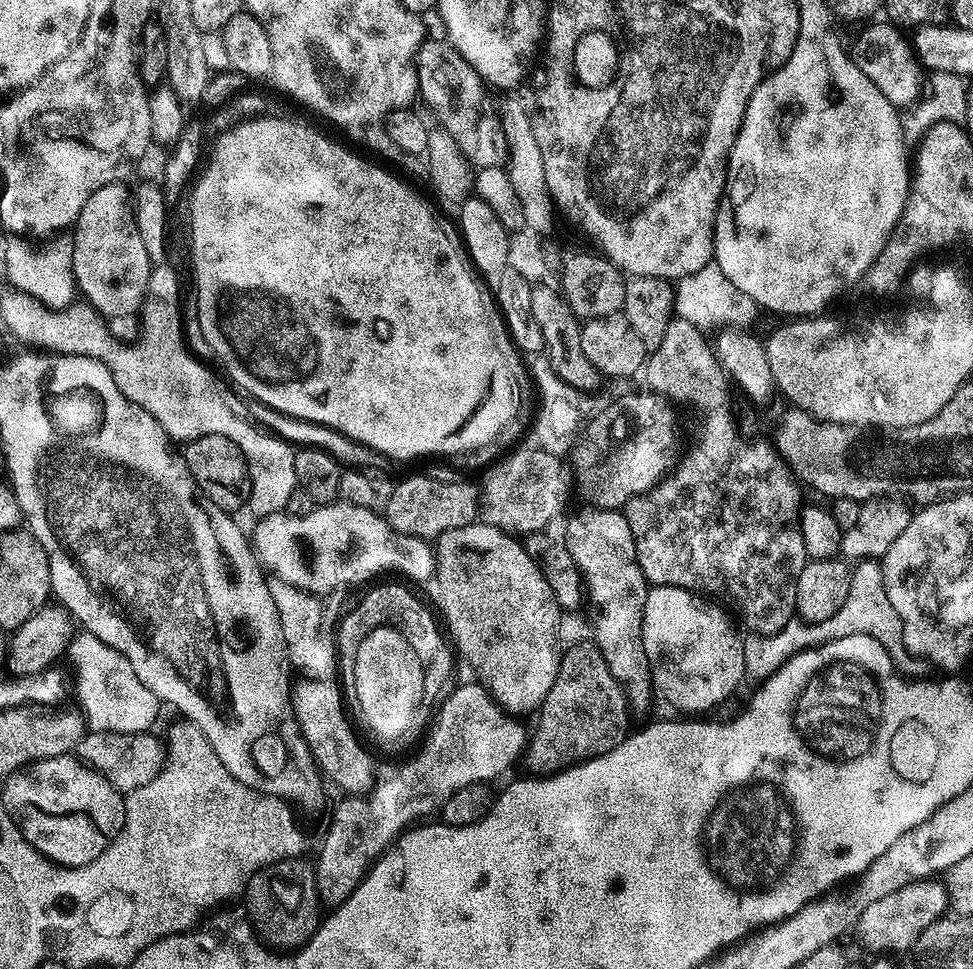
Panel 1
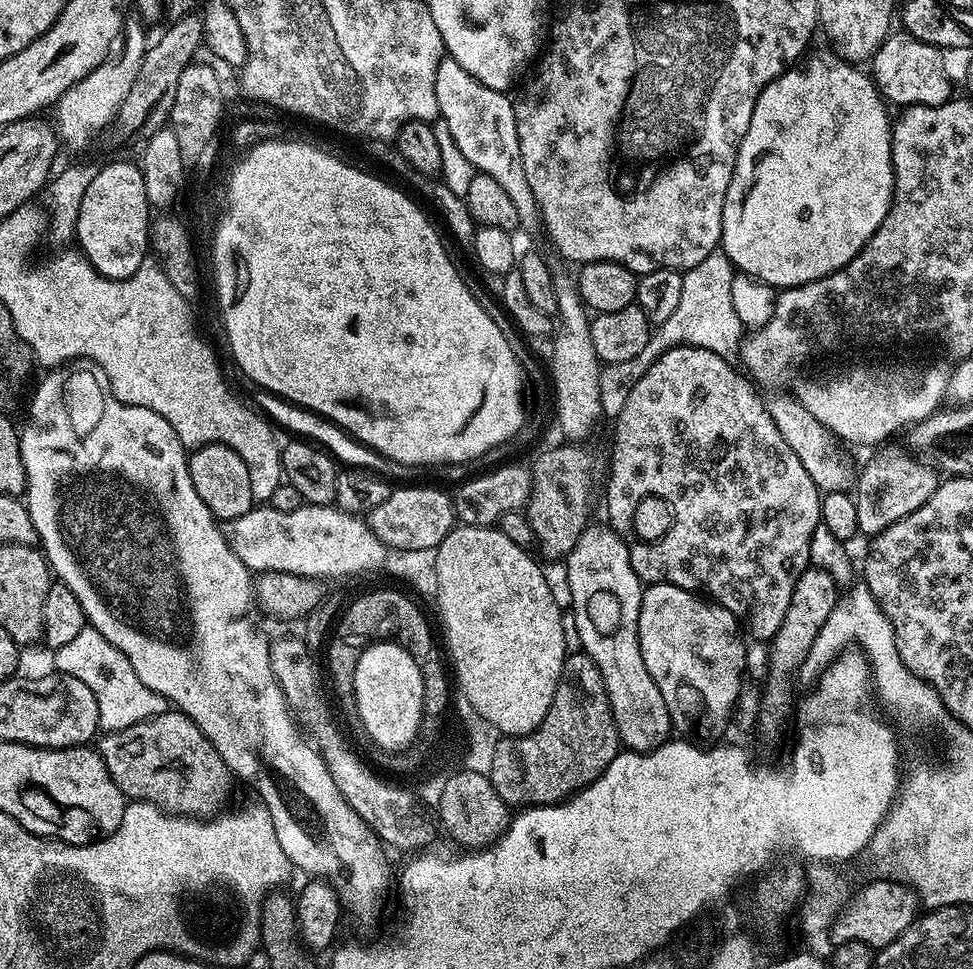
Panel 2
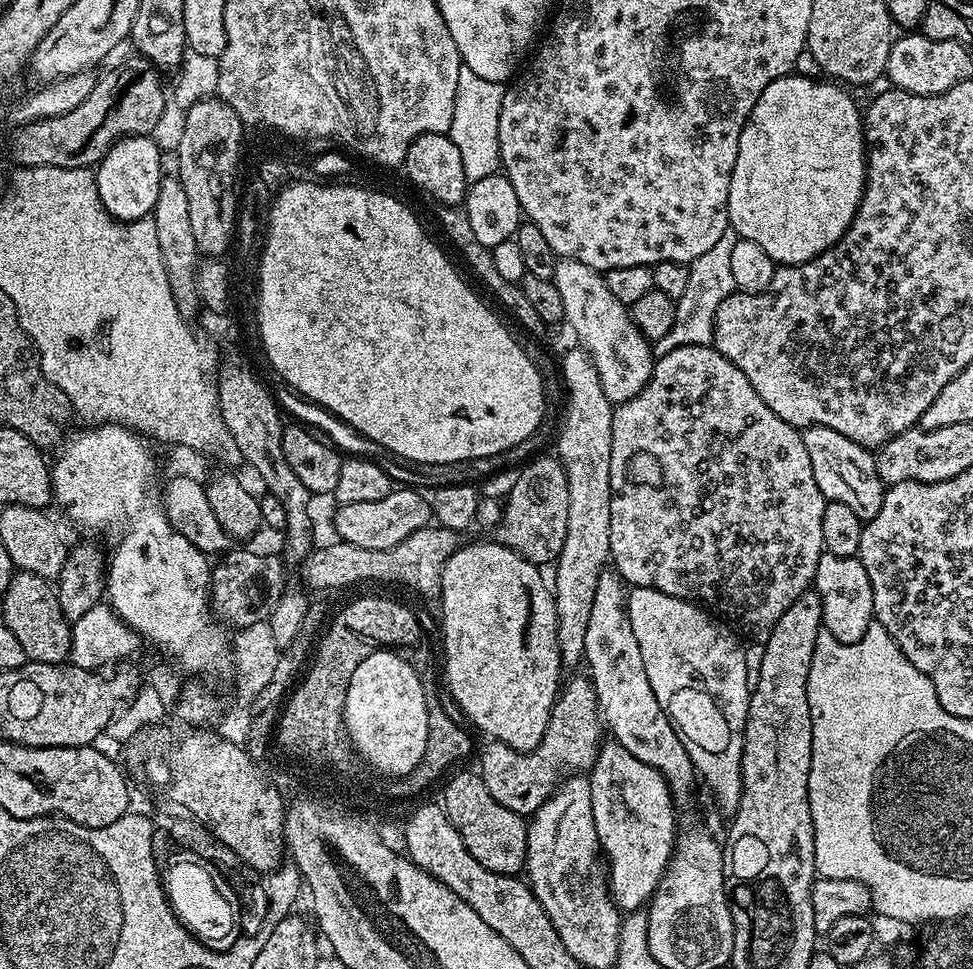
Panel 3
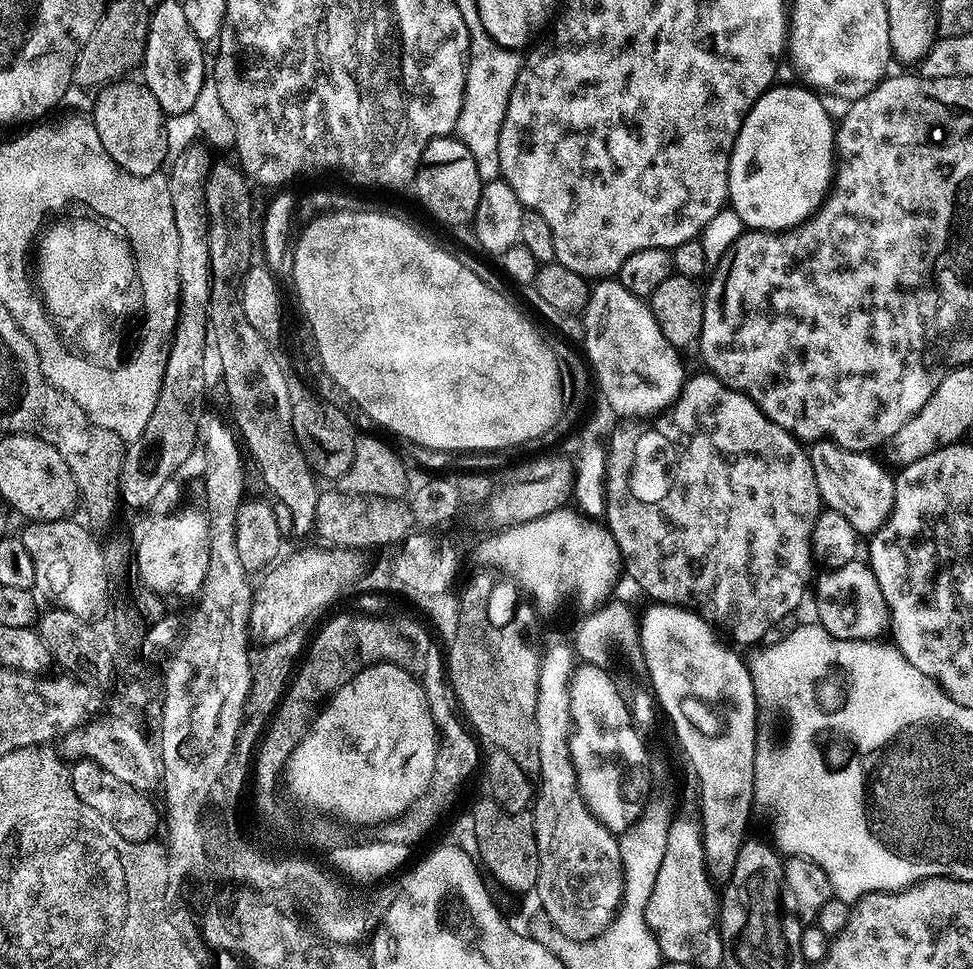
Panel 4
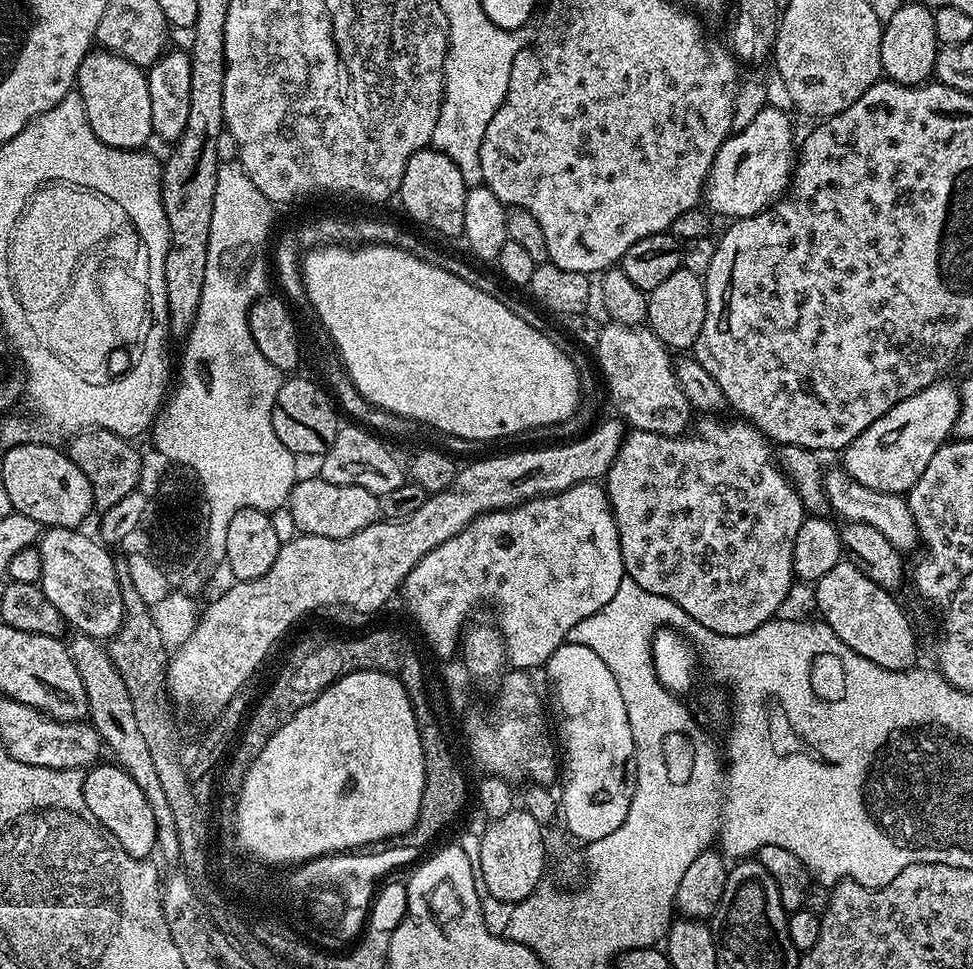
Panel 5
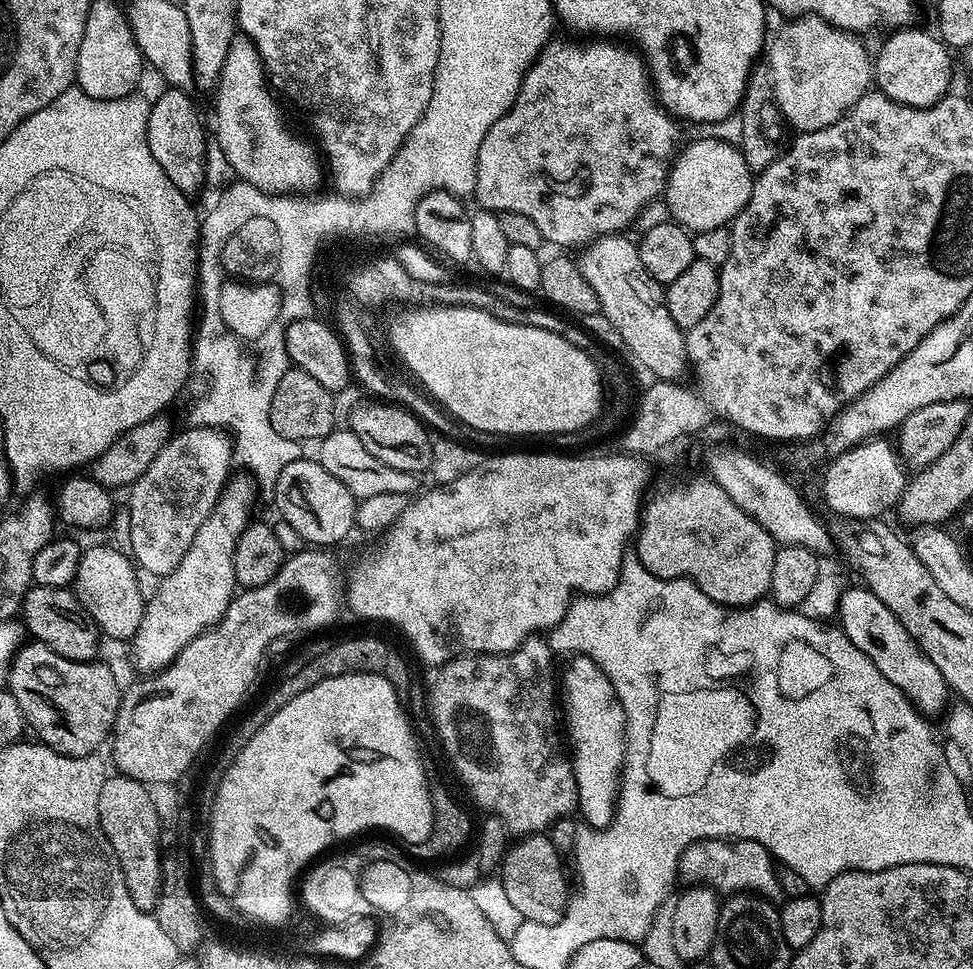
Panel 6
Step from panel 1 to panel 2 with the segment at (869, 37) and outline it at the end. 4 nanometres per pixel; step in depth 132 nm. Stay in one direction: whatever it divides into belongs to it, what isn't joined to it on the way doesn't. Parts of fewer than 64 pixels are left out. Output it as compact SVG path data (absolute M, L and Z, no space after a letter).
M907 34L896 35L887 36L870 61L870 75L885 101L889 105L900 104L899 106L938 106L953 99L952 80L944 65L945 53L926 42L918 42Z

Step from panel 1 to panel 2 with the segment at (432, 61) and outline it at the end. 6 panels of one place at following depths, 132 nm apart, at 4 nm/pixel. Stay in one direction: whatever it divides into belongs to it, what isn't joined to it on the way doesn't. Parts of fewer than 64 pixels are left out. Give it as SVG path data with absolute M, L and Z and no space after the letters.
M451 58L440 63L435 90L440 107L439 119L450 130L458 150L462 151L481 175L491 176L506 191L517 211L519 229L530 236L541 235L543 220L522 161L513 97L478 82Z

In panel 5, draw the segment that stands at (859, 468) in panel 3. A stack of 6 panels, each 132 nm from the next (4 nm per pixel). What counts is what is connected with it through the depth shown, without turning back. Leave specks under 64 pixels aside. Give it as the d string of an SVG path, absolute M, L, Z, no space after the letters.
M842 468L827 469L824 475L824 493L827 494L831 511L840 514L843 521L874 527L892 546L901 553L908 553L919 547L919 532L913 515L910 514L907 499L900 494L872 490L862 486L860 482Z

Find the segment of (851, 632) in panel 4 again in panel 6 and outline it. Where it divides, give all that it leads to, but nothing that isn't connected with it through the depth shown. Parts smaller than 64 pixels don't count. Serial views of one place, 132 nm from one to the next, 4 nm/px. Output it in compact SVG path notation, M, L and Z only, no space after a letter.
M857 586L845 587L841 591L838 627L846 634L846 638L850 638L850 642L854 642L854 646L858 646L858 650L862 650L862 654L866 654L866 658L870 658L870 662L874 662L874 666L878 666L878 670L891 684L898 686L898 690L908 697L919 713L935 718L940 711L939 716L949 707L950 689L938 666L934 666L934 662L922 654L918 642L906 634L906 626L902 626L902 622L898 622L898 618L894 618L894 614L890 614L882 602L878 602L870 589Z

